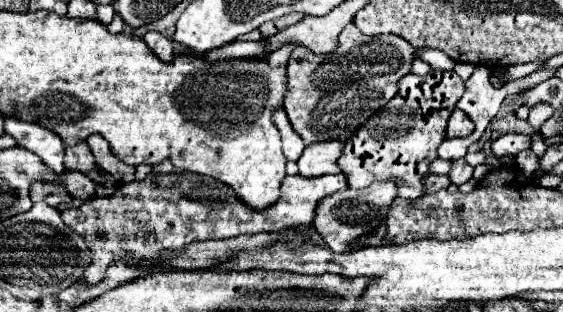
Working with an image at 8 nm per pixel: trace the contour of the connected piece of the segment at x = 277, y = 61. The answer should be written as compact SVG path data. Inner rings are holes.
M294 44L283 46L280 50L273 52L268 57L268 62L272 68L287 65L292 50L295 48Z

